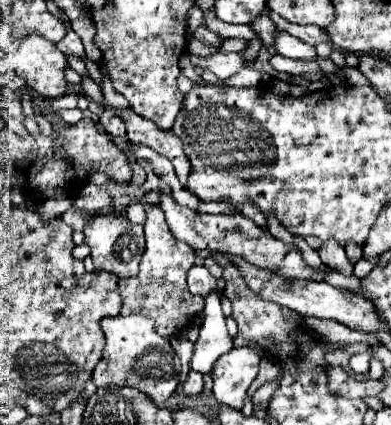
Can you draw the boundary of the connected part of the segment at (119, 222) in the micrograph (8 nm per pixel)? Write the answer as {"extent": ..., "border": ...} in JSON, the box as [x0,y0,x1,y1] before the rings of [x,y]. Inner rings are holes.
{"extent":[83,215,145,277],"border":[[[99,215],[91,221],[89,227],[85,227],[83,233],[85,233],[85,243],[91,249],[91,257],[97,269],[111,271],[119,277],[133,277],[139,271],[139,261],[145,249],[143,225],[135,225],[127,217]]]}

